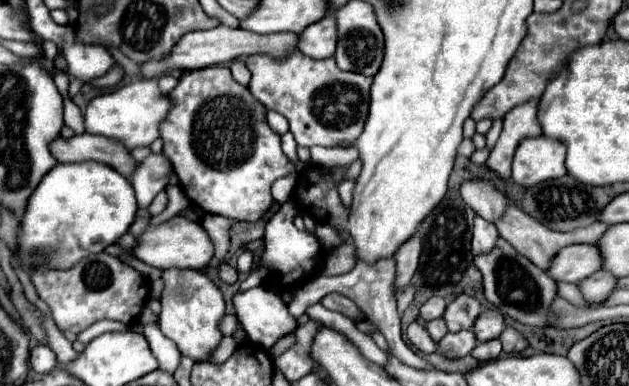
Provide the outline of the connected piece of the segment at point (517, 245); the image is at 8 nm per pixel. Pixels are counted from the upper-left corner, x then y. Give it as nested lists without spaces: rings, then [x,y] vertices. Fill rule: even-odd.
[[[508,207],[508,211],[504,213],[504,217],[500,219],[500,223],[496,223],[496,229],[500,233],[500,237],[504,237],[508,243],[512,243],[512,247],[522,253],[526,259],[530,259],[536,267],[548,271],[552,259],[556,257],[556,253],[562,249],[562,247],[568,247],[568,245],[576,245],[576,243],[592,243],[592,241],[598,241],[604,231],[608,229],[610,225],[608,223],[592,223],[580,231],[568,231],[568,233],[560,233],[560,231],[552,231],[548,227],[544,227],[542,223],[536,223],[536,219],[532,219],[528,213],[524,213],[522,209],[518,207]]]

